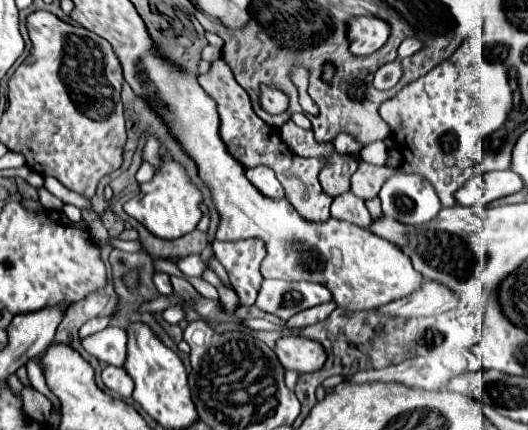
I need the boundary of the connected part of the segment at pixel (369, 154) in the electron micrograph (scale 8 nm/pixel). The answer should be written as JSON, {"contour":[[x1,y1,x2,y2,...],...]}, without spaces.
{"contour":[[374,142,374,144,368,144,360,150,360,156,368,162,368,164,376,164,376,166,384,166,386,164,386,148,382,142]]}

